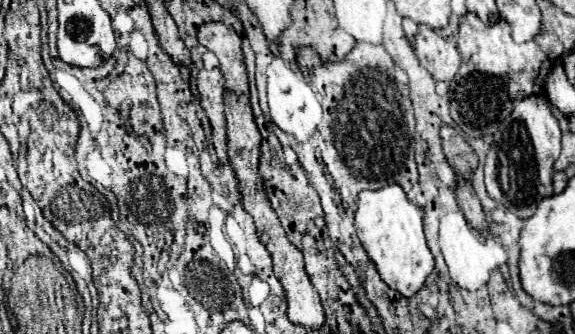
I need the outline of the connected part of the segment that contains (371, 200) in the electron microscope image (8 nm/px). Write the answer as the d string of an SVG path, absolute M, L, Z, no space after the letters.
M396 183L382 189L360 191L358 211L356 211L356 231L368 251L370 259L376 263L380 277L388 287L404 297L412 297L426 281L434 269L434 255L430 253L424 237L424 209L412 203L404 189Z

